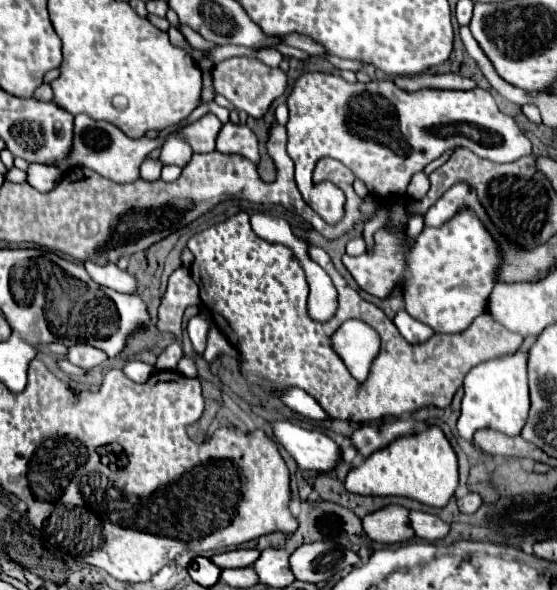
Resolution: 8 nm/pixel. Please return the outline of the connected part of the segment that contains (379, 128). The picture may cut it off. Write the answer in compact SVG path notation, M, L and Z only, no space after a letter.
M306 72L302 74L296 82L294 82L294 88L288 96L288 108L290 108L290 120L286 124L286 130L288 130L288 154L290 158L294 160L294 166L296 166L296 184L304 199L304 201L318 214L324 216L324 220L328 220L328 224L340 220L340 216L344 216L344 194L340 192L340 188L336 188L334 184L328 184L328 182L320 182L316 184L313 180L314 166L320 158L324 156L330 156L330 158L336 158L340 162L344 162L344 166L348 166L356 178L360 178L372 196L380 196L380 198L388 198L388 196L404 196L406 194L406 188L410 184L410 178L416 174L416 172L422 172L432 160L436 160L438 156L442 156L442 152L450 150L450 148L468 148L472 152L476 152L480 158L488 158L492 162L500 162L500 164L506 164L506 162L514 162L522 156L528 156L532 152L532 146L530 146L530 140L520 132L520 128L516 126L514 118L512 116L506 116L498 110L494 98L490 96L490 92L482 90L482 88L474 88L474 90L468 90L468 92L462 92L462 90L434 90L434 88L422 88L422 90L416 90L416 92L406 92L406 90L400 90L392 80L370 80L368 84L362 84L362 82L346 82L344 78L340 76L334 76L334 74L324 74L324 72Z

